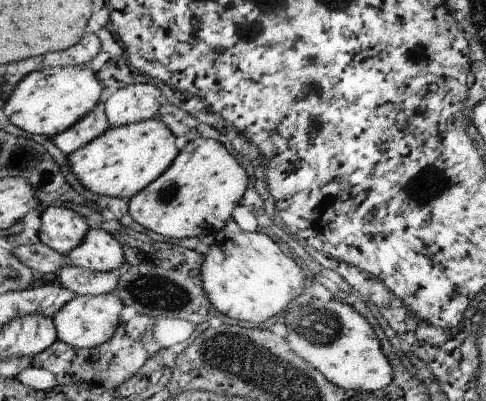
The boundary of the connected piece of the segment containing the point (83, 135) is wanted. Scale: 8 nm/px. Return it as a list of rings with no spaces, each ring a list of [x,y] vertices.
[[[99,102],[85,118],[81,118],[75,126],[71,126],[69,130],[57,134],[55,138],[51,138],[55,142],[55,146],[63,152],[63,154],[73,154],[75,150],[79,150],[81,146],[97,140],[99,136],[105,134],[105,130],[109,130],[111,124],[107,120],[105,114],[105,106],[103,102]]]

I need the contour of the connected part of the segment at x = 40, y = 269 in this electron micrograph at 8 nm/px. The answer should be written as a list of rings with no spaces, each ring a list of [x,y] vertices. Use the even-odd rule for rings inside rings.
[[[35,242],[35,244],[25,244],[13,248],[13,254],[21,264],[31,268],[37,274],[47,274],[47,272],[57,272],[61,266],[67,264],[67,256],[61,256],[59,252],[51,250],[49,246]]]

